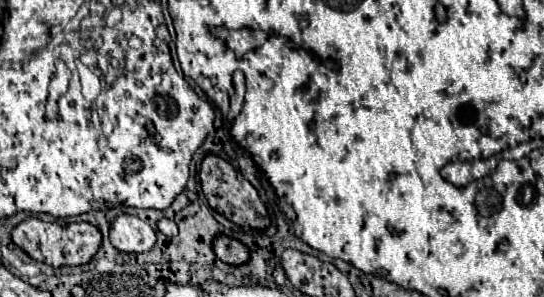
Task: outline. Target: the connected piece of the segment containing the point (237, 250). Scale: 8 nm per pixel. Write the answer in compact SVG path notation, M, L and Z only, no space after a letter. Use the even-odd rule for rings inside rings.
M227 235L215 237L213 251L223 263L229 263L229 265L243 265L243 263L249 261L247 259L247 247L241 241L227 237Z

